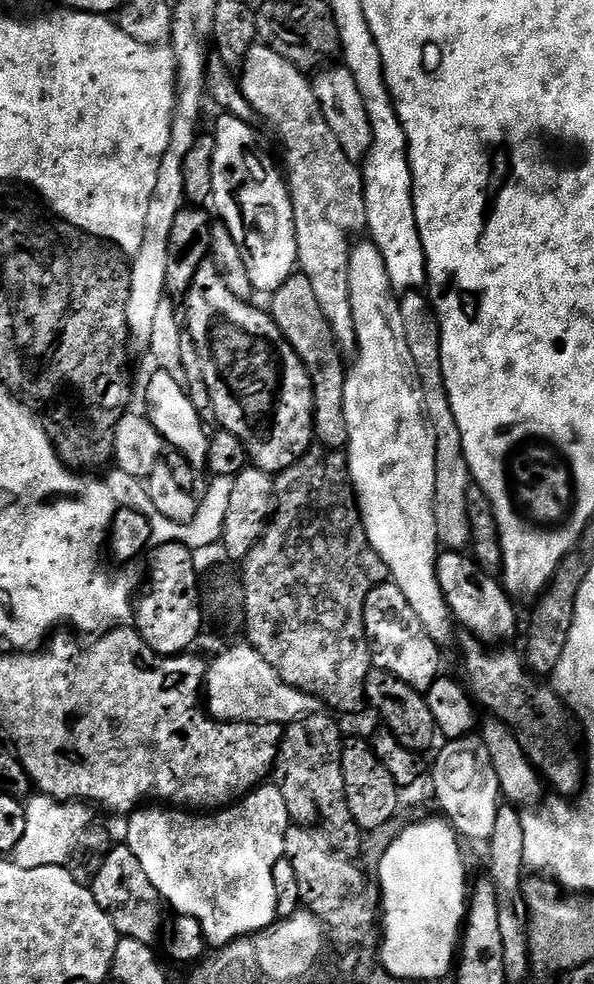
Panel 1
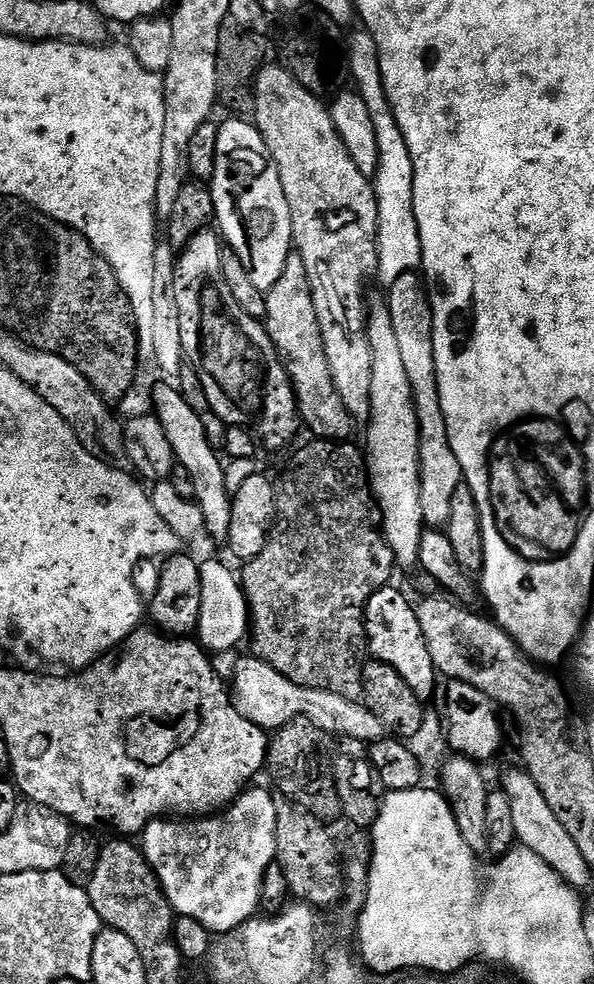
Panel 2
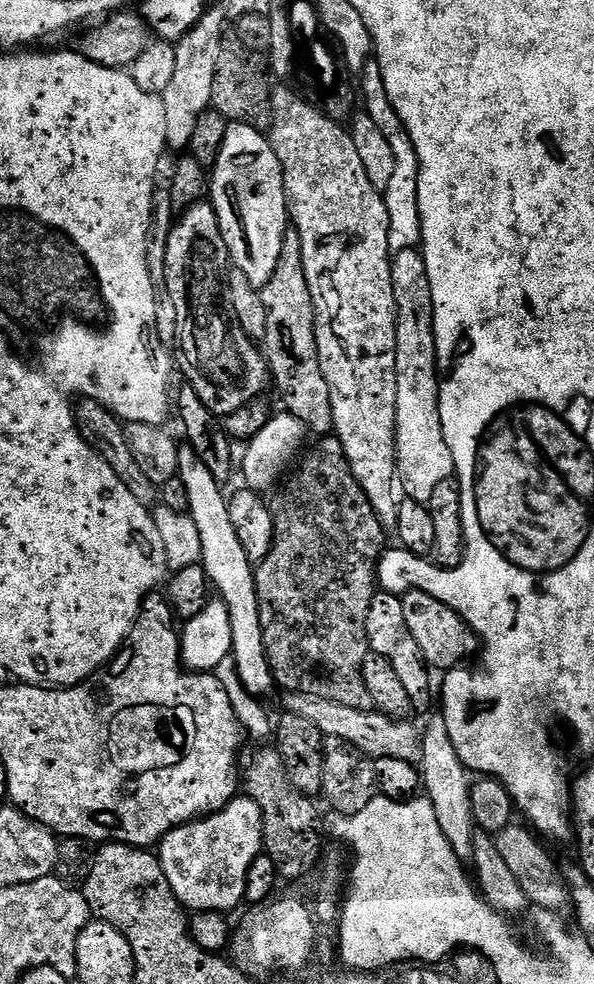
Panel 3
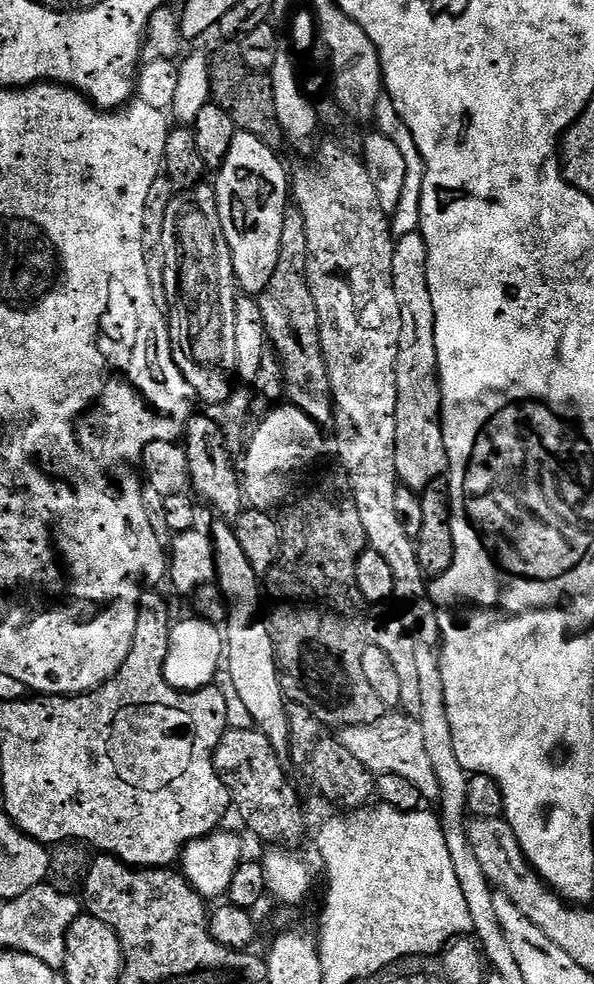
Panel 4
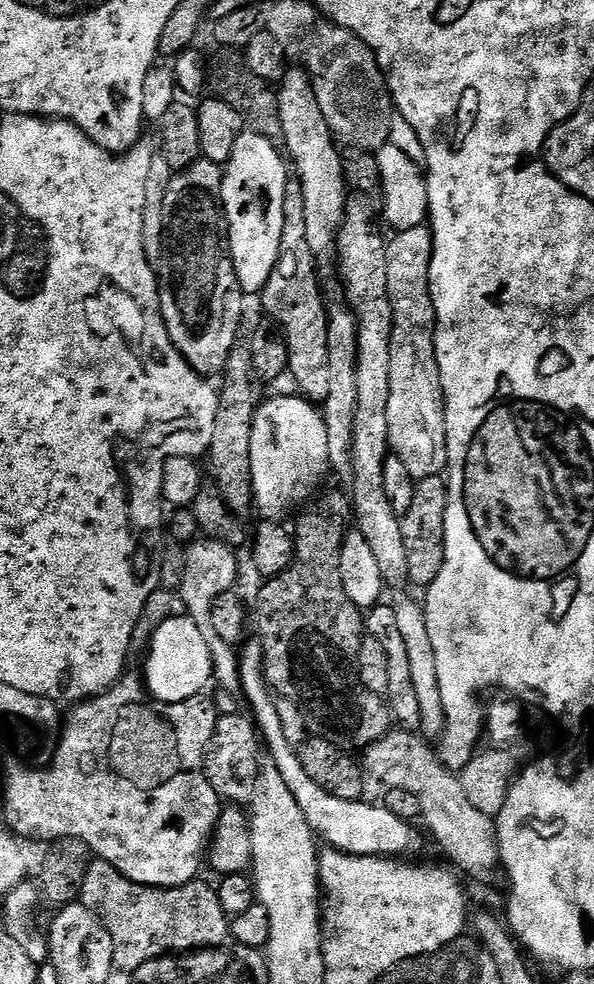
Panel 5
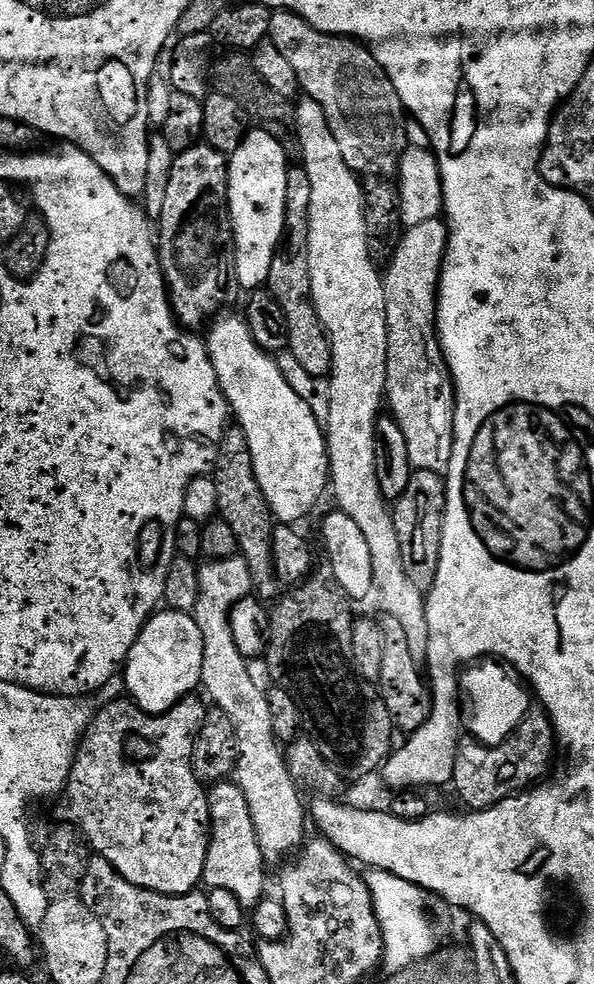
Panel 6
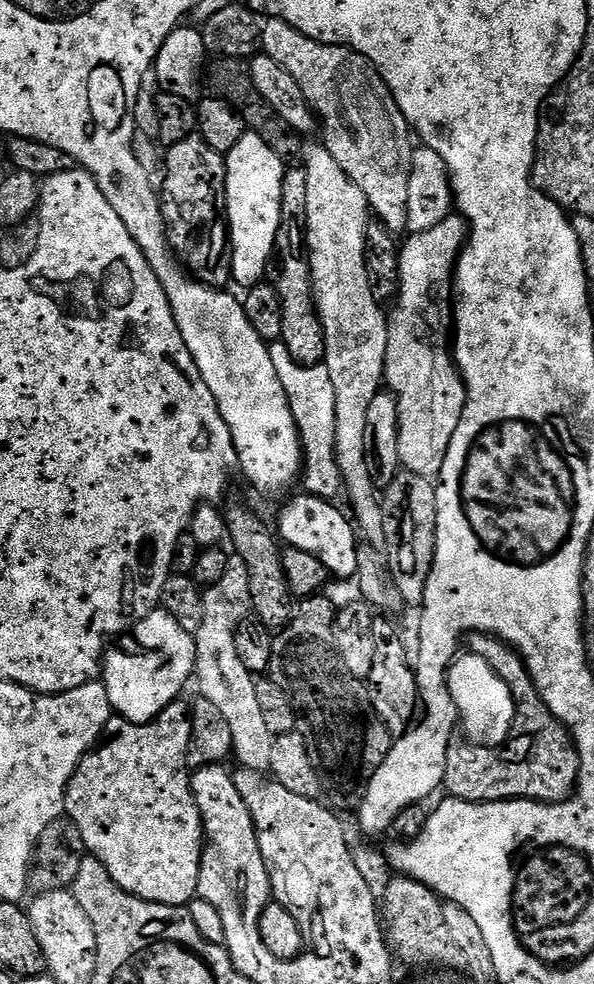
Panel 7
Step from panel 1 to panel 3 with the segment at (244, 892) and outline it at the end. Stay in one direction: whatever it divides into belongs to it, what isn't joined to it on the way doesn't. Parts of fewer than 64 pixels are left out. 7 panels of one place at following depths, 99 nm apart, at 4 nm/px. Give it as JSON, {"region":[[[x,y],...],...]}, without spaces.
{"region":[[[234,798],[220,812],[170,829],[158,845],[158,855],[166,878],[185,909],[228,914],[231,908],[245,903],[246,874],[254,858],[262,855],[263,847],[264,823],[259,806],[247,798]]]}

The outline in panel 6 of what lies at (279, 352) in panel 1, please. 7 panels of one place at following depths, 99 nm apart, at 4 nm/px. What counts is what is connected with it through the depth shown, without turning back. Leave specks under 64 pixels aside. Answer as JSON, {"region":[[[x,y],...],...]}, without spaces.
{"region":[[[201,142],[190,150],[179,153],[170,170],[166,202],[163,203],[158,221],[158,255],[164,283],[168,286],[172,311],[177,321],[188,330],[200,330],[196,329],[200,327],[203,329],[209,321],[225,311],[223,308],[227,304],[234,303],[242,295],[236,273],[236,242],[232,234],[232,216],[228,213],[228,161],[229,157],[225,153]]]}

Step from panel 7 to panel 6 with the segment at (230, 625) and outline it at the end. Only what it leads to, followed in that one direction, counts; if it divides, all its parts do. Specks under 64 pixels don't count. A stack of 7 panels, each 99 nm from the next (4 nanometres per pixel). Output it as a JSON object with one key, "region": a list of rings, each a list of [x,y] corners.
{"region":[[[239,555],[225,560],[208,560],[201,563],[198,569],[200,593],[194,619],[204,643],[202,688],[208,691],[207,699],[212,699],[216,703],[213,705],[227,714],[236,727],[238,755],[234,782],[242,794],[246,794],[246,806],[250,806],[250,818],[254,818],[258,846],[264,852],[265,861],[280,860],[288,855],[291,857],[306,840],[306,804],[300,801],[301,789],[290,774],[282,745],[274,734],[274,722],[270,722],[270,702],[265,689],[256,685],[248,669],[251,668],[249,661],[244,659],[238,646],[234,646],[234,634],[230,634],[230,610],[242,602],[242,598],[254,592],[250,566],[246,566]]]}

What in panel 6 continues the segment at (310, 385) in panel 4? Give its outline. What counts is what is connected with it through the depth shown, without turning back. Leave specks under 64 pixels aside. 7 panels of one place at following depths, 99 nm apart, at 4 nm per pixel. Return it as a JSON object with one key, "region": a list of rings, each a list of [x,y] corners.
{"region":[[[301,165],[289,167],[286,184],[286,214],[284,215],[284,245],[276,251],[272,269],[268,275],[267,291],[277,300],[285,314],[289,340],[287,351],[292,352],[306,373],[327,377],[332,371],[332,347],[328,334],[316,313],[310,290],[310,266],[308,265],[308,218],[310,208],[310,178]]]}

